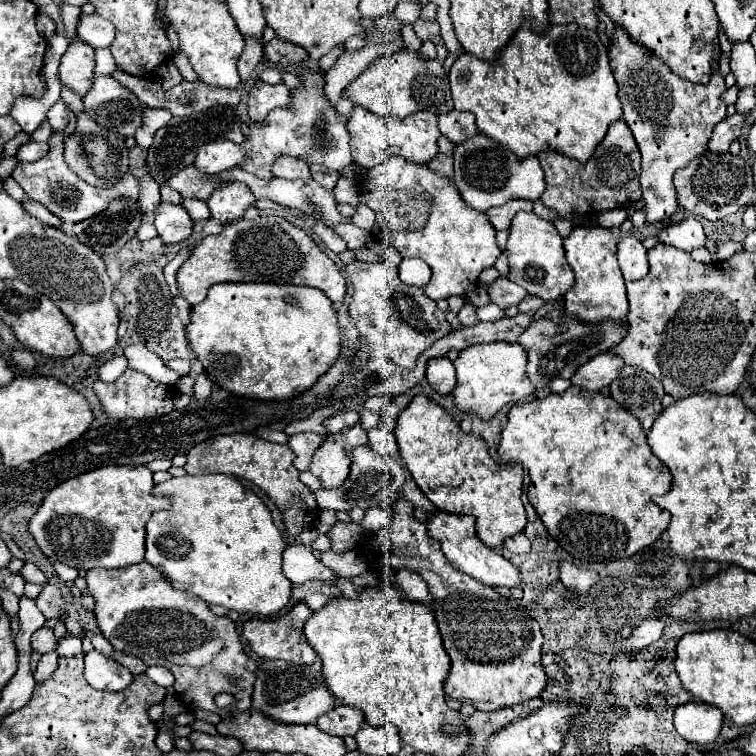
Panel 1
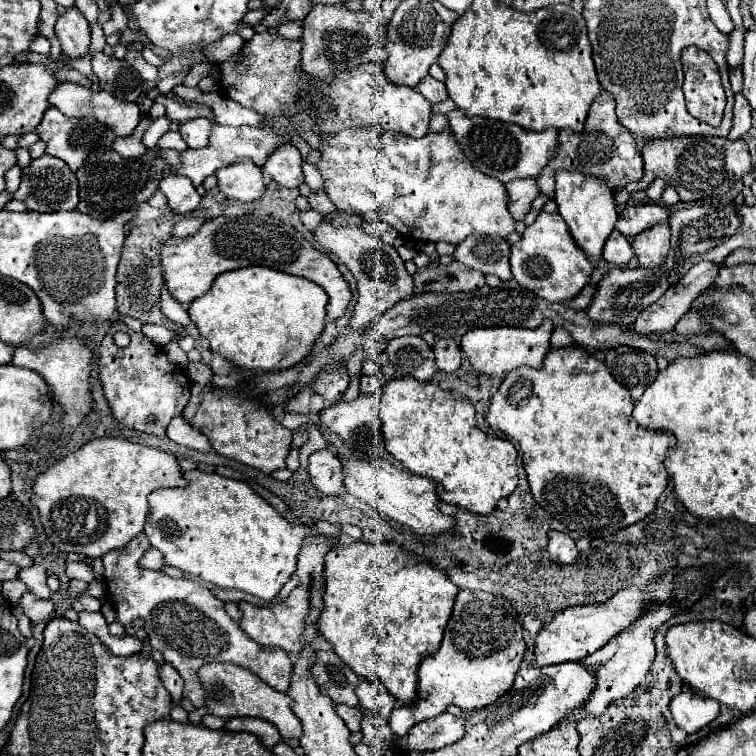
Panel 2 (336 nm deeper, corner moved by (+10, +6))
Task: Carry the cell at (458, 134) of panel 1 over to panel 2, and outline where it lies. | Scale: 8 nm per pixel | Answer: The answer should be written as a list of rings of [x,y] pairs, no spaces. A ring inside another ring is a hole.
[[[426,75],[426,77],[418,83],[416,89],[418,89],[430,103],[440,103],[440,101],[444,101],[444,99],[448,97],[444,83],[436,81],[436,79],[430,77],[430,75]]]

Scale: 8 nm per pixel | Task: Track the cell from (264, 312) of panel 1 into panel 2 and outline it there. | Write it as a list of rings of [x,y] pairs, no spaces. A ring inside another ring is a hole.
[[[244,267],[222,273],[210,291],[198,297],[188,313],[210,341],[210,349],[232,365],[252,371],[280,371],[302,361],[326,325],[326,291],[310,279],[274,271],[270,267]]]

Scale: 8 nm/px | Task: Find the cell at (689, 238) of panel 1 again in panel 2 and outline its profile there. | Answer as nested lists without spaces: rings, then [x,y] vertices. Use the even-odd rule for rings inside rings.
[[[636,205],[636,207],[626,207],[620,211],[616,231],[620,231],[626,237],[634,237],[636,233],[642,233],[644,229],[656,225],[656,223],[666,223],[670,211],[660,205]]]

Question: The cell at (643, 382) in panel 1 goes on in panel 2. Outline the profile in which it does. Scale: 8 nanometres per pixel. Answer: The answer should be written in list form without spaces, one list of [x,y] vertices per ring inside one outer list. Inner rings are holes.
[[[620,345],[606,351],[606,365],[614,375],[614,379],[630,391],[634,401],[642,397],[646,387],[654,383],[658,375],[654,355],[646,351],[638,351],[628,345]]]

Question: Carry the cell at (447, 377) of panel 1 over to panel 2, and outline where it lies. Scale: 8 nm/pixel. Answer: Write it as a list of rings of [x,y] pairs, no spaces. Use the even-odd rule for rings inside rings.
[[[452,337],[438,339],[432,349],[434,349],[434,355],[436,355],[436,367],[440,371],[452,373],[460,367],[462,351],[460,351],[460,343],[456,339],[452,339]]]

